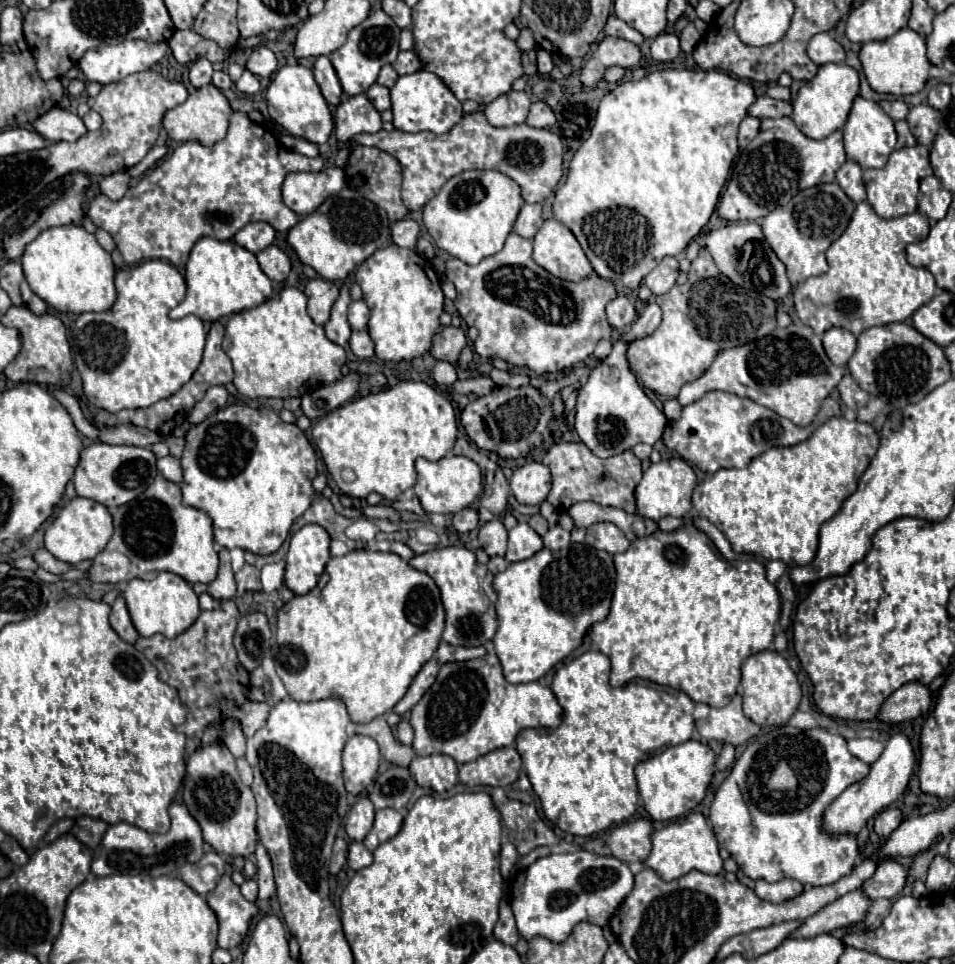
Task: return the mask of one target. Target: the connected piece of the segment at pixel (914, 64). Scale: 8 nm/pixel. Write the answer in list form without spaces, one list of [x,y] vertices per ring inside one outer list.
[[[903,28],[887,40],[865,42],[859,50],[859,60],[861,60],[861,66],[863,66],[863,74],[865,74],[869,86],[875,92],[907,96],[907,94],[921,92],[927,78],[929,78],[931,64],[925,56],[925,50],[927,50],[925,40],[917,32]]]

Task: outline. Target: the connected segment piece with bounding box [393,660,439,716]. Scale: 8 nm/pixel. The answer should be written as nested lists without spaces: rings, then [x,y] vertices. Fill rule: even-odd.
[[[429,660],[429,662],[419,670],[419,674],[415,676],[415,680],[413,680],[413,684],[409,686],[407,694],[403,696],[403,700],[399,700],[399,702],[395,704],[393,712],[399,714],[399,716],[403,716],[405,712],[409,712],[409,710],[421,700],[421,696],[429,690],[429,686],[435,682],[437,672],[439,672],[439,664],[437,664],[435,660]]]

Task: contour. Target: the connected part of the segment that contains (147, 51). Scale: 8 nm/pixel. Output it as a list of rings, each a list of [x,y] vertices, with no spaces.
[[[119,42],[87,50],[81,62],[77,62],[77,66],[89,82],[111,84],[123,80],[129,74],[151,68],[165,56],[165,52],[165,42]]]

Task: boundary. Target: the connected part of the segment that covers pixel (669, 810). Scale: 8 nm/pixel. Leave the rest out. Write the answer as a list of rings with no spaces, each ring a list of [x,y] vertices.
[[[687,740],[677,746],[669,746],[663,752],[635,766],[643,806],[647,814],[659,822],[681,818],[689,810],[693,810],[705,798],[713,772],[715,772],[715,752],[707,744],[697,740]]]

